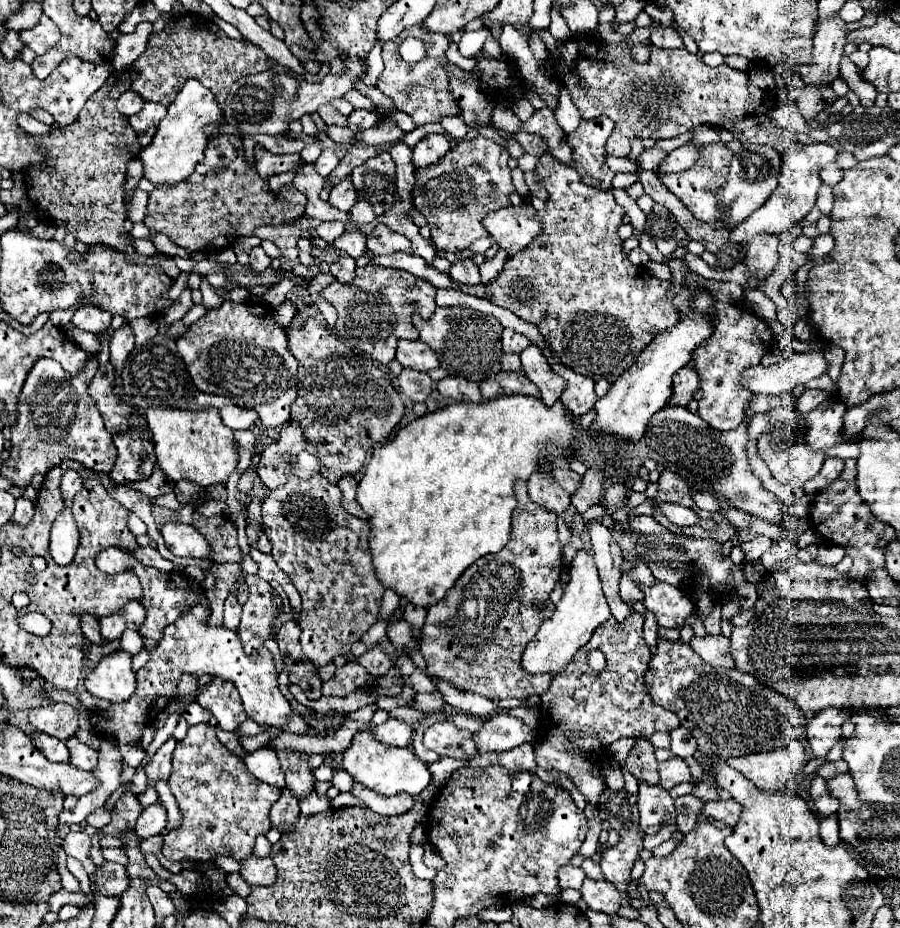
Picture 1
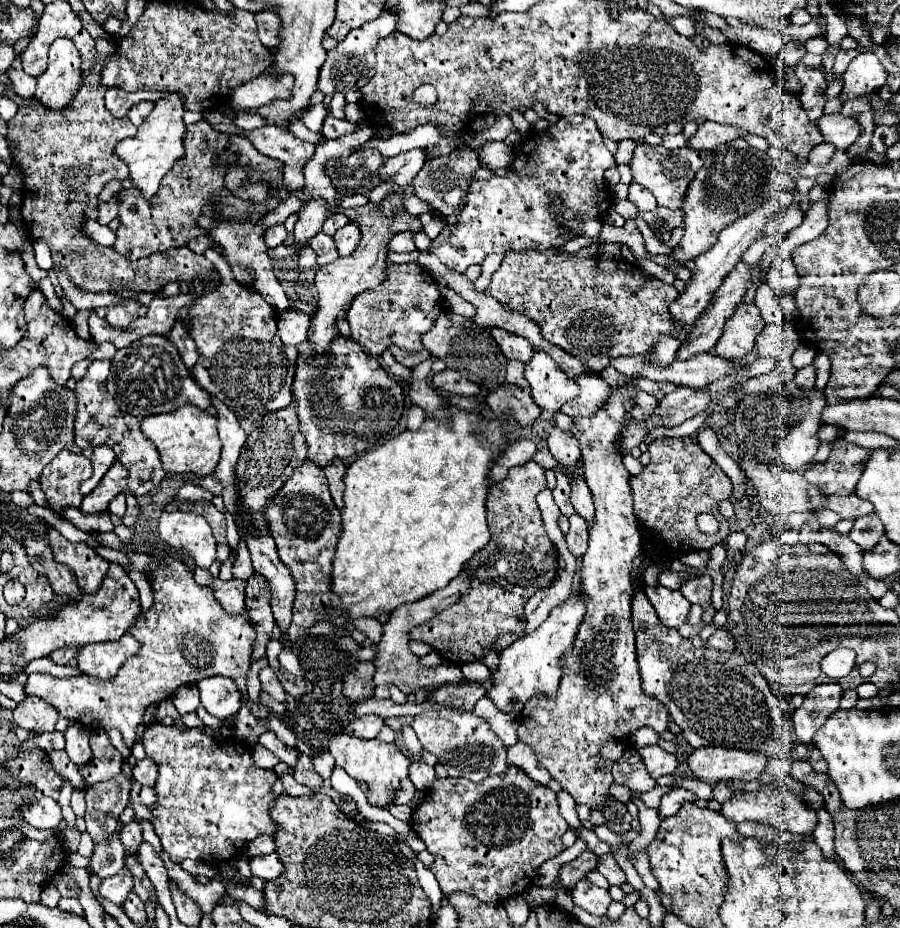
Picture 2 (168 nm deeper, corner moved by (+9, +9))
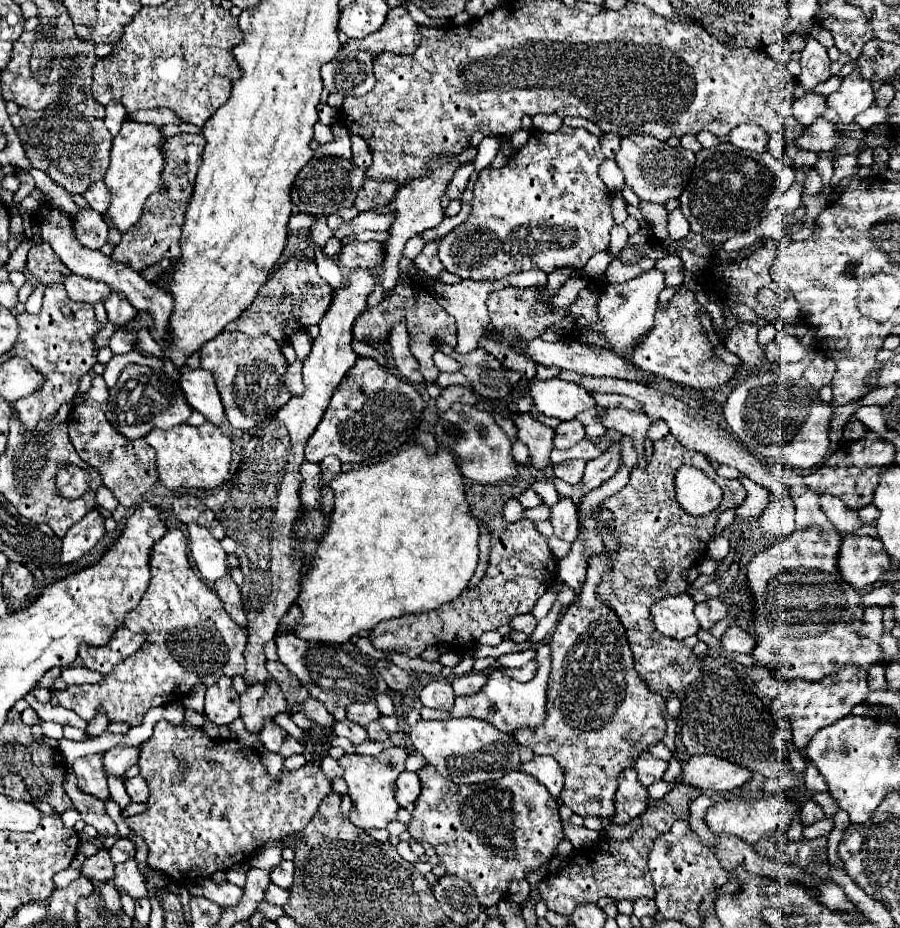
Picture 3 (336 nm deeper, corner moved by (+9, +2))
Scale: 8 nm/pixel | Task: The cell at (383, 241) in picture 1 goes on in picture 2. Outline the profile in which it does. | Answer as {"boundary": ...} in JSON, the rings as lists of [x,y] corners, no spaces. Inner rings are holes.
{"boundary":[[[406,230],[406,232],[396,234],[396,236],[390,240],[388,248],[390,248],[392,252],[412,252],[412,250],[416,250],[414,240],[412,240],[412,232]]]}

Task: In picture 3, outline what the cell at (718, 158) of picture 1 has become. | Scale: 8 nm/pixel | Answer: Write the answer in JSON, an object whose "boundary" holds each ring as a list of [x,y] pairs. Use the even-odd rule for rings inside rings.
{"boundary":[[[632,135],[622,137],[620,151],[616,155],[618,167],[624,171],[626,185],[642,199],[658,205],[666,205],[668,199],[678,199],[688,181],[688,169],[694,169],[696,155],[682,147],[670,147],[668,143],[658,141],[656,137]]]}

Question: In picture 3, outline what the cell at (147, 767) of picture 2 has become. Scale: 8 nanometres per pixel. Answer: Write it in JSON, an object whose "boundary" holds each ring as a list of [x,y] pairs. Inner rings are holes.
{"boundary":[[[136,775],[132,779],[126,779],[124,783],[126,783],[126,791],[128,791],[132,801],[146,801],[148,799],[148,793],[150,793],[148,783],[140,775]]]}

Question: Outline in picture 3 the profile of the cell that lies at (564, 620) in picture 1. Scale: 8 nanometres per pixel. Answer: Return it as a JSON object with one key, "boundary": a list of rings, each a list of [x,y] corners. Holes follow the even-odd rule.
{"boundary":[[[544,641],[538,645],[536,649],[536,657],[534,661],[538,663],[536,667],[536,675],[532,681],[528,683],[520,683],[508,675],[502,673],[502,669],[494,669],[486,681],[486,685],[482,687],[482,691],[478,691],[476,695],[468,695],[468,697],[456,697],[454,707],[450,711],[438,711],[438,709],[430,709],[430,707],[422,707],[420,709],[420,717],[422,719],[454,719],[454,717],[478,717],[484,719],[488,723],[492,723],[496,729],[504,731],[504,733],[512,733],[518,727],[538,727],[542,725],[542,721],[546,719],[546,683],[548,683],[548,675],[551,671],[551,645],[550,641]]]}

